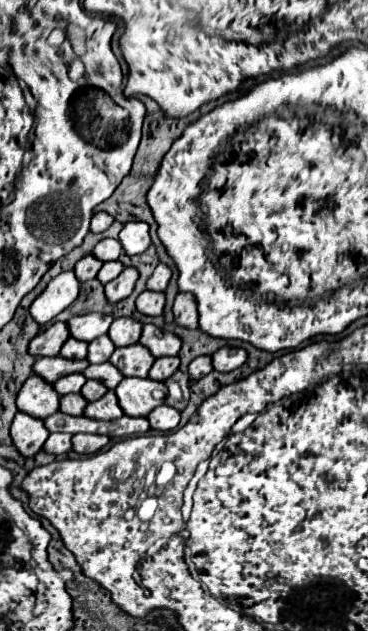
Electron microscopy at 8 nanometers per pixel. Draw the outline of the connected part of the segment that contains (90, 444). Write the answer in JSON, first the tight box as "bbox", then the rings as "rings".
{"bbox":[73,432,109,454],"rings":[[[81,432],[81,434],[75,434],[73,436],[73,450],[79,452],[79,454],[95,454],[99,452],[103,446],[109,444],[109,436],[103,436],[103,434],[87,434],[87,432]]]}

